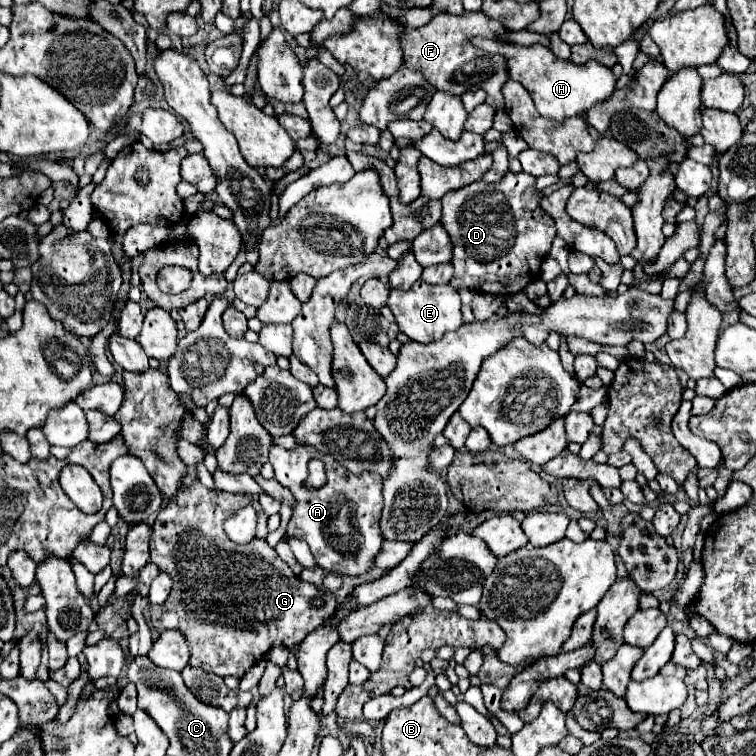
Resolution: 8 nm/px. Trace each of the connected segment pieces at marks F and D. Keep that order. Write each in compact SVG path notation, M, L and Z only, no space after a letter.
M465 12L463 16L455 14L435 14L429 24L415 28L415 30L403 30L399 36L399 44L403 50L403 64L411 70L419 70L423 78L441 92L449 92L455 96L461 96L469 90L485 90L487 92L487 104L493 106L493 110L503 110L503 94L501 88L507 82L505 72L505 60L501 56L485 56L481 50L473 48L469 38L483 36L499 40L499 36L505 32L505 28L499 22L493 22L491 18L485 18L481 12Z
M507 172L499 182L485 184L481 180L455 190L451 194L445 194L441 198L443 202L443 216L441 224L451 236L453 242L453 266L455 274L451 280L451 286L457 290L469 288L473 292L485 292L485 294L515 294L521 292L529 282L539 278L541 262L551 248L553 238L557 236L553 218L541 210L539 206L539 192L535 188L535 178L519 172Z

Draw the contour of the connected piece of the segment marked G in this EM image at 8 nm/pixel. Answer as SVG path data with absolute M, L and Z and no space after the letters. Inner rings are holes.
M201 482L191 486L181 486L169 504L159 512L153 524L151 536L151 562L165 570L173 578L173 590L163 604L151 604L151 620L155 630L161 634L165 630L179 630L191 650L191 666L213 672L221 678L243 676L253 664L257 664L275 644L297 646L303 638L319 628L325 616L331 616L337 608L335 596L331 592L319 590L309 582L297 578L281 558L277 558L275 548L265 540L253 540L245 546L235 544L227 538L223 522L235 510L251 504L249 494L229 494L217 492ZM313 598L321 598L323 606L315 608Z

